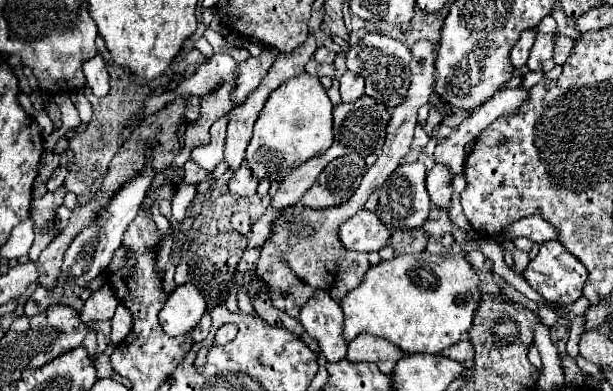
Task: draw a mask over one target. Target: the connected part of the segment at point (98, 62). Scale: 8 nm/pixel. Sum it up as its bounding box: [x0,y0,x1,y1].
[84,55,110,97]

